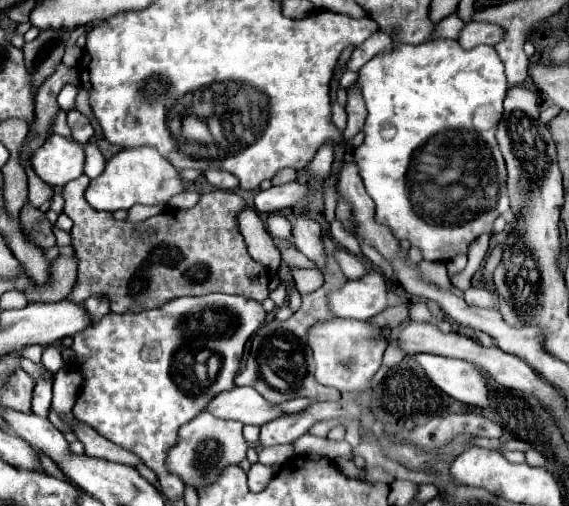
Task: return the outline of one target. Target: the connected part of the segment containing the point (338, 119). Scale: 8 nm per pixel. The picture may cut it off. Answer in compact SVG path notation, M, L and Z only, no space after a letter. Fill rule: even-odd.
M331 100L331 108L333 108L333 122L335 122L335 126L337 126L339 130L343 130L343 128L345 128L345 120L347 120L345 108L343 108L337 100Z

